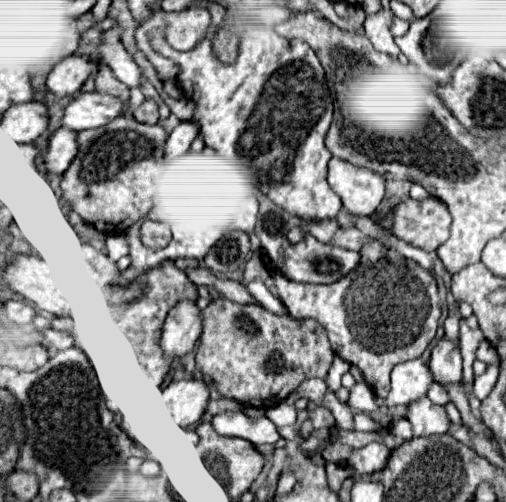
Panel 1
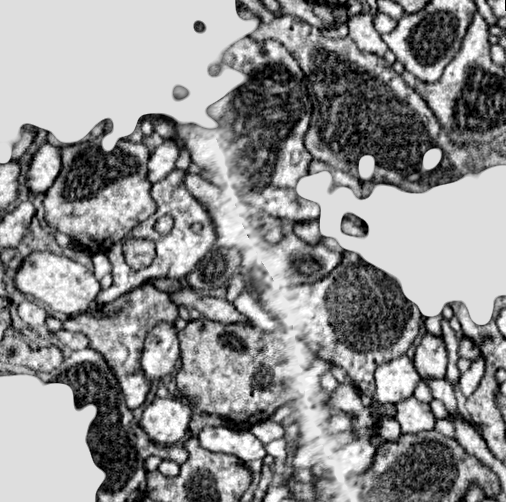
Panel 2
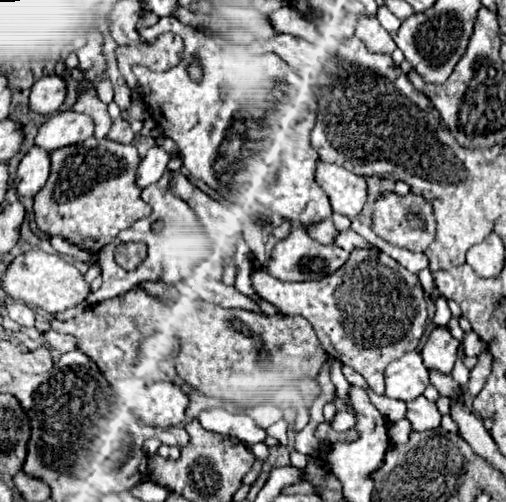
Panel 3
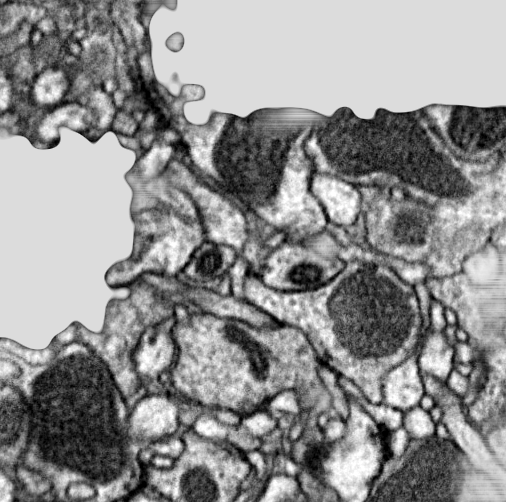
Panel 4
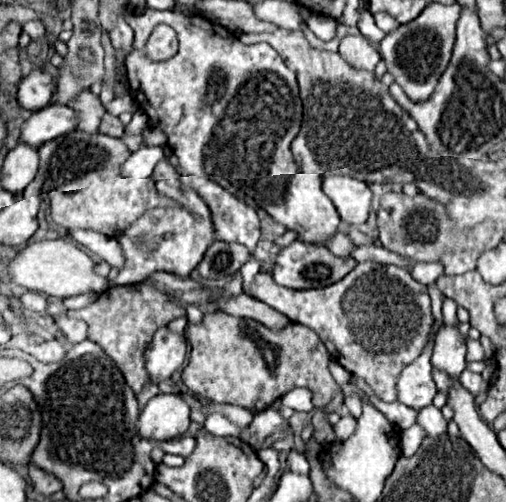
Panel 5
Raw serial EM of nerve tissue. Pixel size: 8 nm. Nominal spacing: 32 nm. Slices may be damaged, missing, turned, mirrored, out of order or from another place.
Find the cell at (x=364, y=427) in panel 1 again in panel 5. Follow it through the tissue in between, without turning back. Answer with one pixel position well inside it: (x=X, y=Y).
(x=345, y=426)

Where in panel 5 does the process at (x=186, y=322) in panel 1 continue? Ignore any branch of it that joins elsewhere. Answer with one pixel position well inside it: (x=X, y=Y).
(x=164, y=357)

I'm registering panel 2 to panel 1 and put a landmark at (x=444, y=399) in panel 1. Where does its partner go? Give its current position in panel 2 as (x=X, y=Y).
(x=431, y=396)

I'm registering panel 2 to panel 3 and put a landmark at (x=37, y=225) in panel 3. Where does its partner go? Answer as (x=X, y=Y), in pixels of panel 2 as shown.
(x=44, y=224)

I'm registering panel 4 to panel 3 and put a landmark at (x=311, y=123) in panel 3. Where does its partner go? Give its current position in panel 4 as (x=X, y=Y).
(x=308, y=133)

